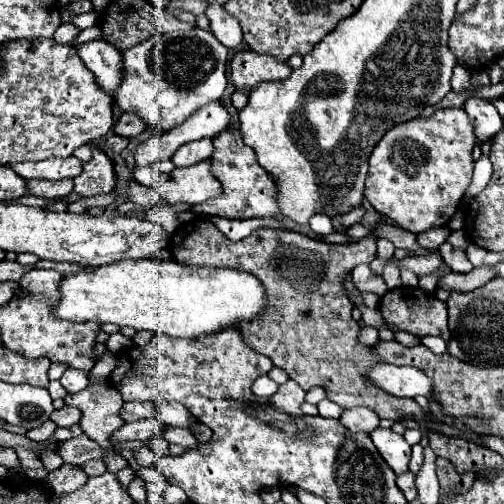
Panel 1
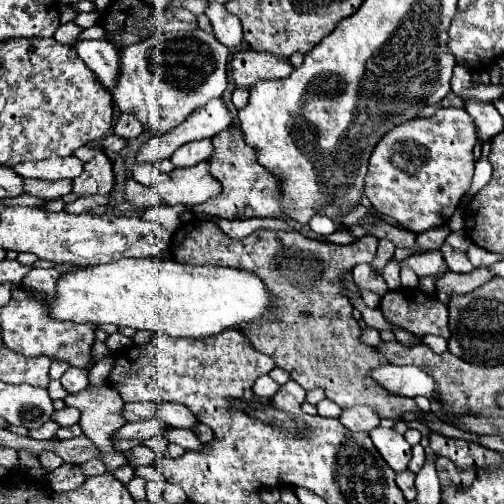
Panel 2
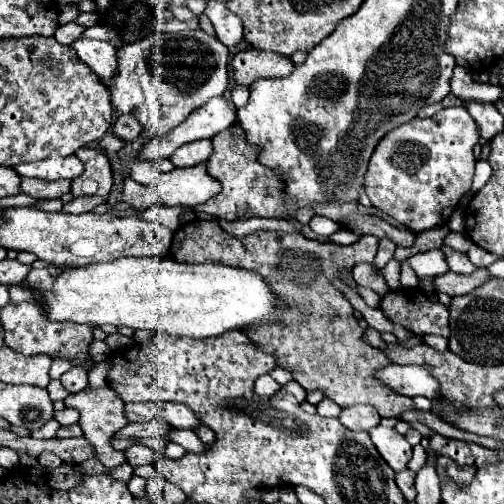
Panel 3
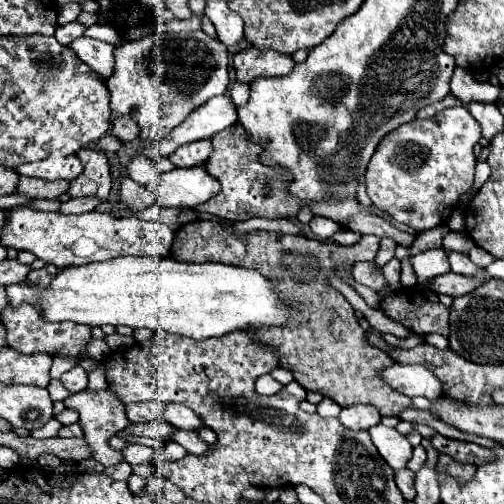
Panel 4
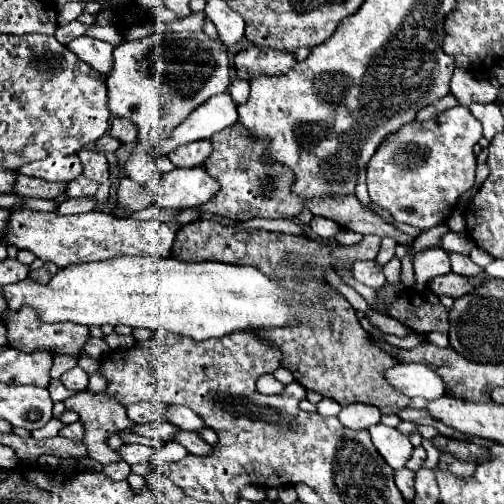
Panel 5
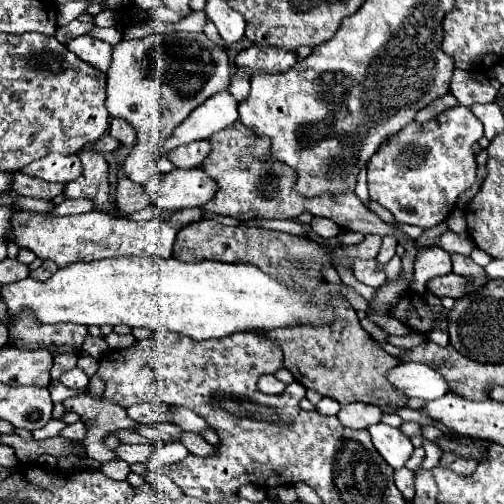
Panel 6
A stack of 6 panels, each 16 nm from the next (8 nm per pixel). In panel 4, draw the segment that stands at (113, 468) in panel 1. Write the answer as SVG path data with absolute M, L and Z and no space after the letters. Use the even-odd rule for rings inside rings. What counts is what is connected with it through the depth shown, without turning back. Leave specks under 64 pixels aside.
M82 390L82 392L76 392L76 394L68 396L64 400L64 406L70 408L70 410L76 410L80 414L80 424L84 428L84 438L90 446L92 458L96 458L104 466L112 466L124 460L121 452L112 449L109 445L112 434L116 434L116 432L120 432L120 430L124 430L126 426L132 424L128 420L126 412L124 412L124 406L120 404L120 400L116 400L114 396L108 396L108 390L100 390L100 392Z

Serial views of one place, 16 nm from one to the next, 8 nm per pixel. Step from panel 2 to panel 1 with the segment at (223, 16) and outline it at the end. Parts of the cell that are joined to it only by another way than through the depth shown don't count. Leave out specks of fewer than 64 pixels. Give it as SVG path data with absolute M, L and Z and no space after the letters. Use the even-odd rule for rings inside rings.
M208 4L206 16L212 26L212 34L226 46L236 48L242 42L242 28L236 18L232 18L228 12L224 12L222 4Z

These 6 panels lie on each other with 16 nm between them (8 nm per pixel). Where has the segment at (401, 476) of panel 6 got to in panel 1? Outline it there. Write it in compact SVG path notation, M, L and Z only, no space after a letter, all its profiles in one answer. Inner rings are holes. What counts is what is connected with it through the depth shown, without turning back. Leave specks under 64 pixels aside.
M412 472L398 474L396 484L398 484L398 488L404 492L404 496L406 496L406 500L408 500L408 502L416 498L416 494L418 494L418 492L416 492L416 486L414 486L414 474L412 474Z

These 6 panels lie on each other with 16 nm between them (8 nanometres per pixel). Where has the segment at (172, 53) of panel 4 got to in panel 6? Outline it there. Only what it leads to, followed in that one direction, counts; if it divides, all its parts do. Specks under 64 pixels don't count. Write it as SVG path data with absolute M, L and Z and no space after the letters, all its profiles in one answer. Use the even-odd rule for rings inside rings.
M174 32L174 34L150 34L138 40L120 40L112 48L112 62L108 68L108 86L106 86L106 110L112 118L126 120L136 130L136 146L124 162L124 174L138 182L146 184L154 174L158 174L158 150L160 144L172 134L172 130L206 98L214 96L228 88L230 62L222 46L216 46L202 32Z

